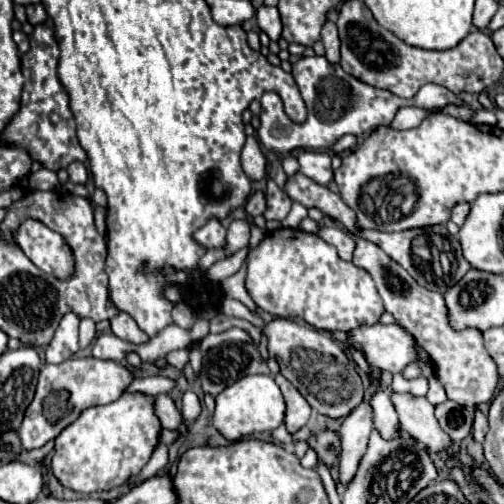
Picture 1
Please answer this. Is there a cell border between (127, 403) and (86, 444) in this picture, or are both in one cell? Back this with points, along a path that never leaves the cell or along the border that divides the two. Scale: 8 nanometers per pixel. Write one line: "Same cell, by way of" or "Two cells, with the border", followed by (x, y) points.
Same cell, by way of (102, 417)

